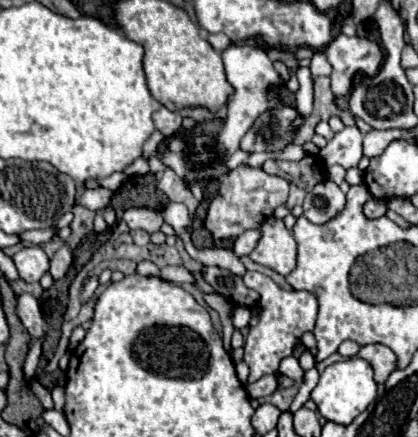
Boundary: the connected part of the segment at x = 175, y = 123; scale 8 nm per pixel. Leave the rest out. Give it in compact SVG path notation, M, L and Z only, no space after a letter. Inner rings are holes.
M162 106L158 112L152 114L152 120L154 120L156 128L158 128L166 138L170 138L172 134L176 134L176 132L182 130L182 116L180 116L178 112L172 112L172 110L164 108L164 106Z

